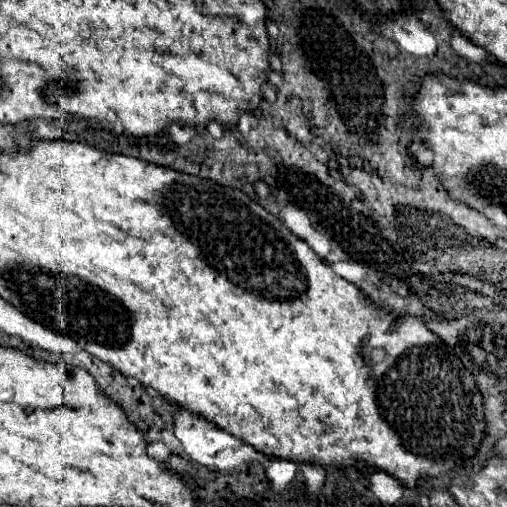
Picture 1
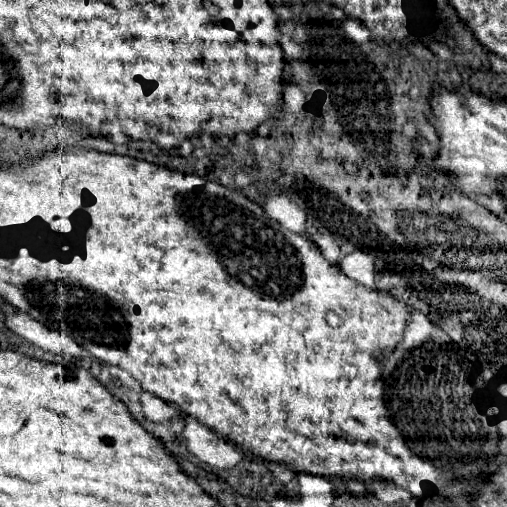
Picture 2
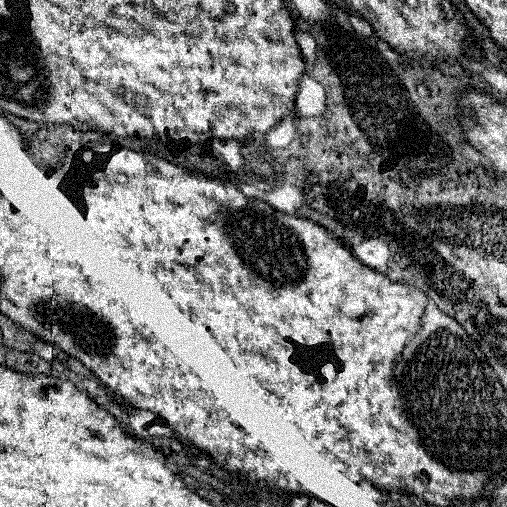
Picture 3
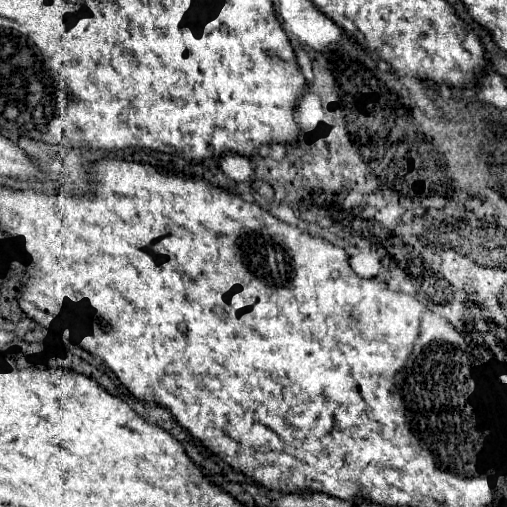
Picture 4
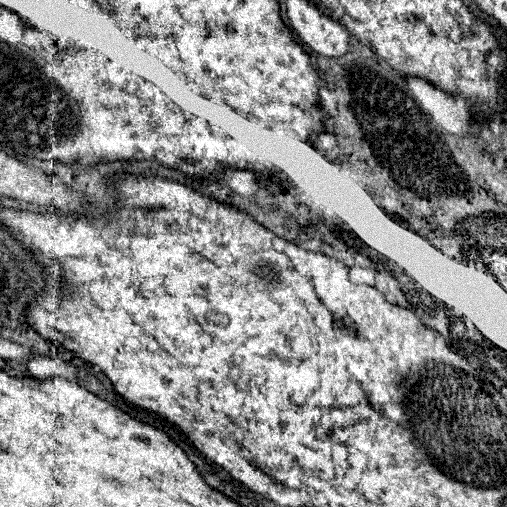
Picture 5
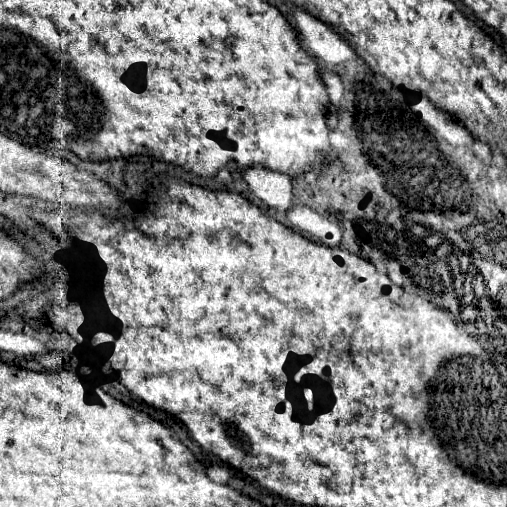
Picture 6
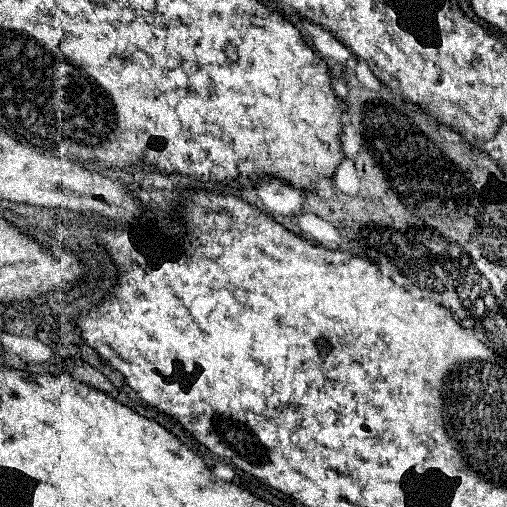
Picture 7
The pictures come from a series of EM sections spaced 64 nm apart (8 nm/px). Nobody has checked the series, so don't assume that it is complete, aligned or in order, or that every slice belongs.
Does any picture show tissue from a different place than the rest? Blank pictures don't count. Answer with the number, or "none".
none

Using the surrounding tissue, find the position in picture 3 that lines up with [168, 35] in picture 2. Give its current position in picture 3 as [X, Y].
[177, 25]

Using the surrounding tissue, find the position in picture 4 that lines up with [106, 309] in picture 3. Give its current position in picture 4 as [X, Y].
[115, 299]

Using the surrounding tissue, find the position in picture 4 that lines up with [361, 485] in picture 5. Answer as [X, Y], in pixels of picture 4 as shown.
[368, 475]

